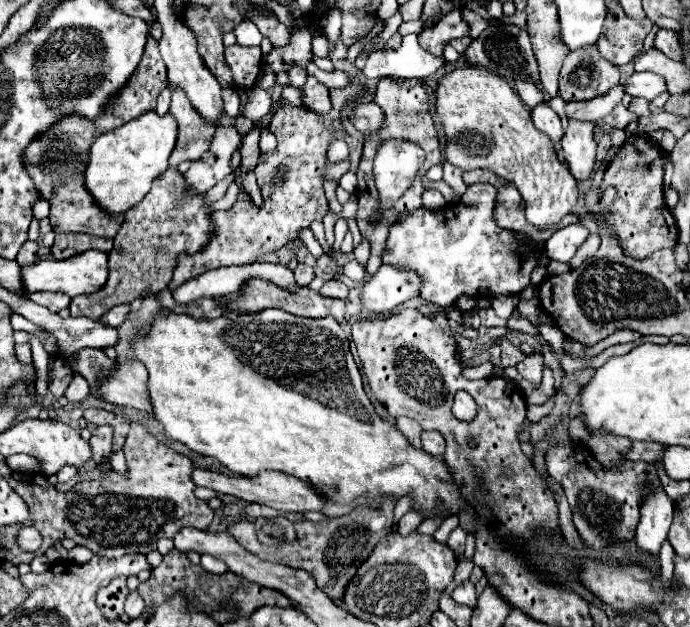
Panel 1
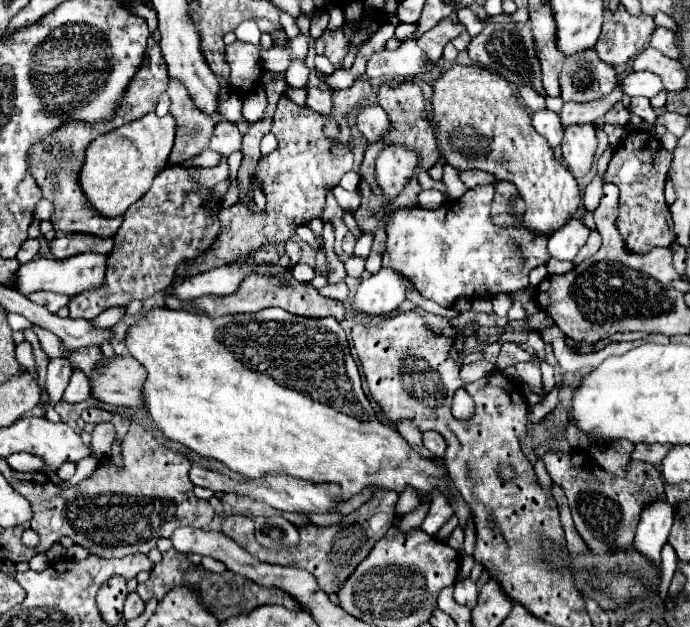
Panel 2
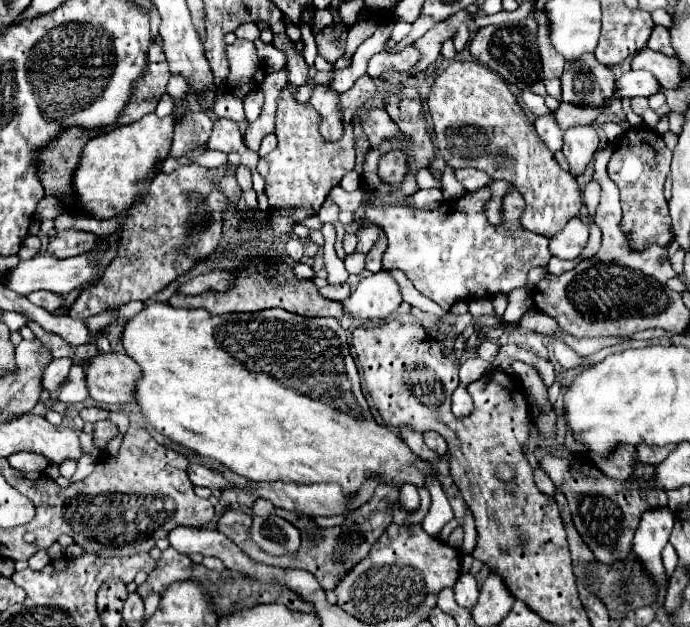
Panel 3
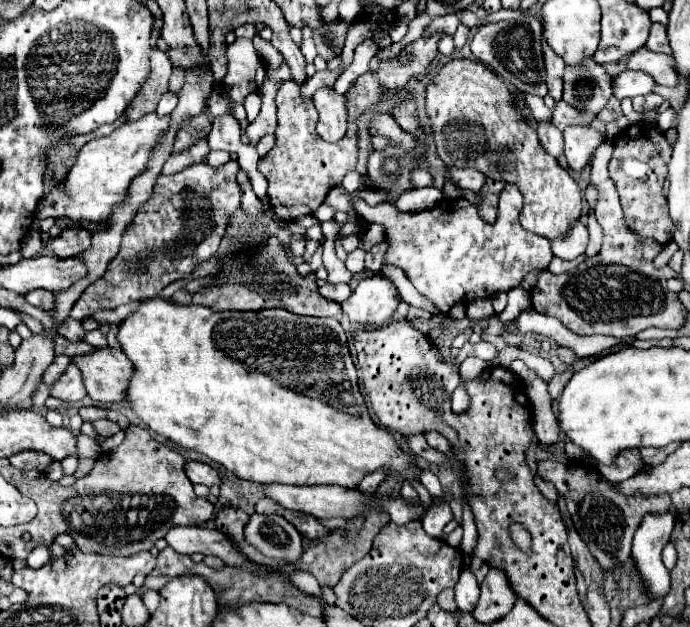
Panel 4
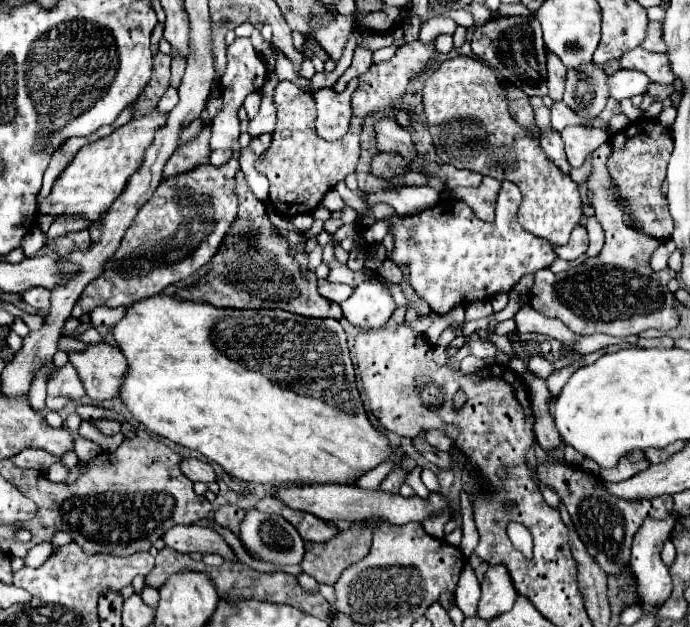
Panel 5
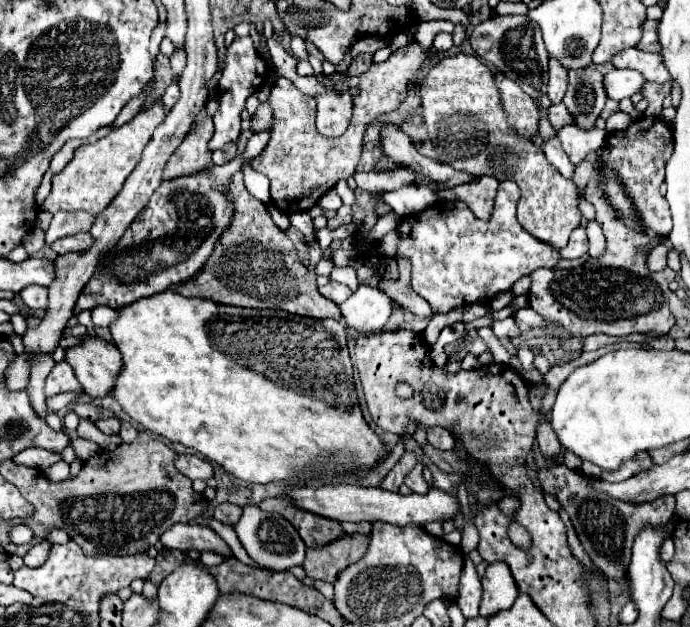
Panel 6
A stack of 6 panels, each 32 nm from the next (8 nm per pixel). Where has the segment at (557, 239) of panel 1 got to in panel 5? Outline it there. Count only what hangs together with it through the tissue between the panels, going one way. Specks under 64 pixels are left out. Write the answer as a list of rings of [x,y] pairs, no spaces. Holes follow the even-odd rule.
[[[578,224],[570,234],[568,244],[554,246],[554,252],[564,260],[576,260],[580,254],[586,252],[586,248],[588,248],[588,234],[586,234],[586,228],[582,224]]]

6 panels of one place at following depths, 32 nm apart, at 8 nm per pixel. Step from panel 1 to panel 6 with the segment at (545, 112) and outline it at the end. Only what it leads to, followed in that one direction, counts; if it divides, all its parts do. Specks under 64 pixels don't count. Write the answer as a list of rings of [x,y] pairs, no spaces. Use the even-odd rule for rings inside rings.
[[[552,136],[550,140],[546,140],[546,142],[542,144],[542,150],[544,150],[548,162],[550,162],[552,166],[556,166],[556,170],[558,170],[564,178],[572,178],[574,166],[570,164],[566,152],[562,150],[562,144],[560,144],[558,136]]]

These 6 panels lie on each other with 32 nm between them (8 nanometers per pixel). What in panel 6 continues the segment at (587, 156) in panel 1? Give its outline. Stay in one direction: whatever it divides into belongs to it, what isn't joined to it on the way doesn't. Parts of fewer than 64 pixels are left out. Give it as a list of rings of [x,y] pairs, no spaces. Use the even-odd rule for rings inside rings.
[[[564,126],[562,130],[558,130],[558,138],[564,146],[564,152],[568,154],[570,162],[574,166],[578,166],[590,152],[594,152],[596,148],[600,148],[600,144],[606,142],[608,132],[600,130],[600,128],[592,128],[592,130],[584,130],[584,128],[576,128],[576,126]]]

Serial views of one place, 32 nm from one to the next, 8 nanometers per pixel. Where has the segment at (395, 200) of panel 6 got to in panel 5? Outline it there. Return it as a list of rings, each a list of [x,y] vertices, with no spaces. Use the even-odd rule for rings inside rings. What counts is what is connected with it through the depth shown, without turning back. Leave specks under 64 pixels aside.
[[[406,186],[398,192],[394,190],[381,190],[376,193],[367,193],[366,201],[369,206],[382,202],[388,202],[396,208],[400,214],[416,214],[420,210],[432,208],[440,200],[440,192],[432,186]]]

